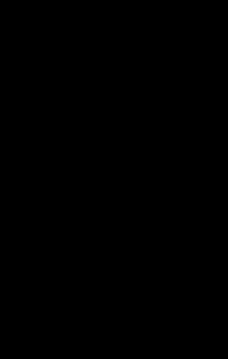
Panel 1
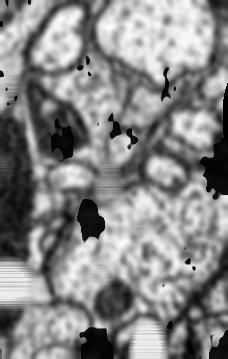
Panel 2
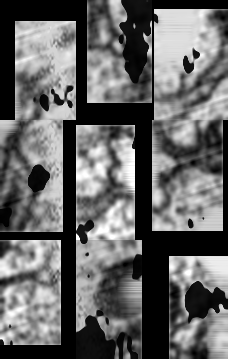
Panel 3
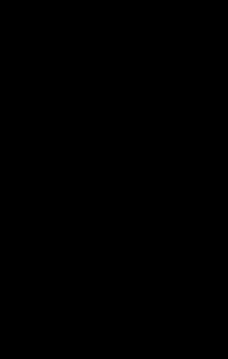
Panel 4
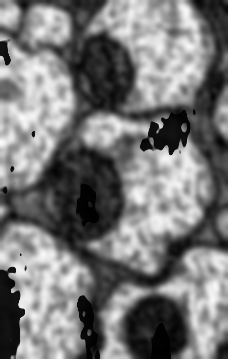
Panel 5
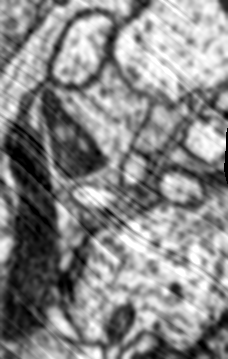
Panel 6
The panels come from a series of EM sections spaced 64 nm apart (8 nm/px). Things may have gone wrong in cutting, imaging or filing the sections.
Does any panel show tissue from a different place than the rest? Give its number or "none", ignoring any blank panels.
5

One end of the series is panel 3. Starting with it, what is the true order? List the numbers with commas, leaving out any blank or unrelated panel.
3, 2, 6

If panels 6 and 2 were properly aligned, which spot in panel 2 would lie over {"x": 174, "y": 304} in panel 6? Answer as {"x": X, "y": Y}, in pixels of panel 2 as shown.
{"x": 158, "y": 288}

